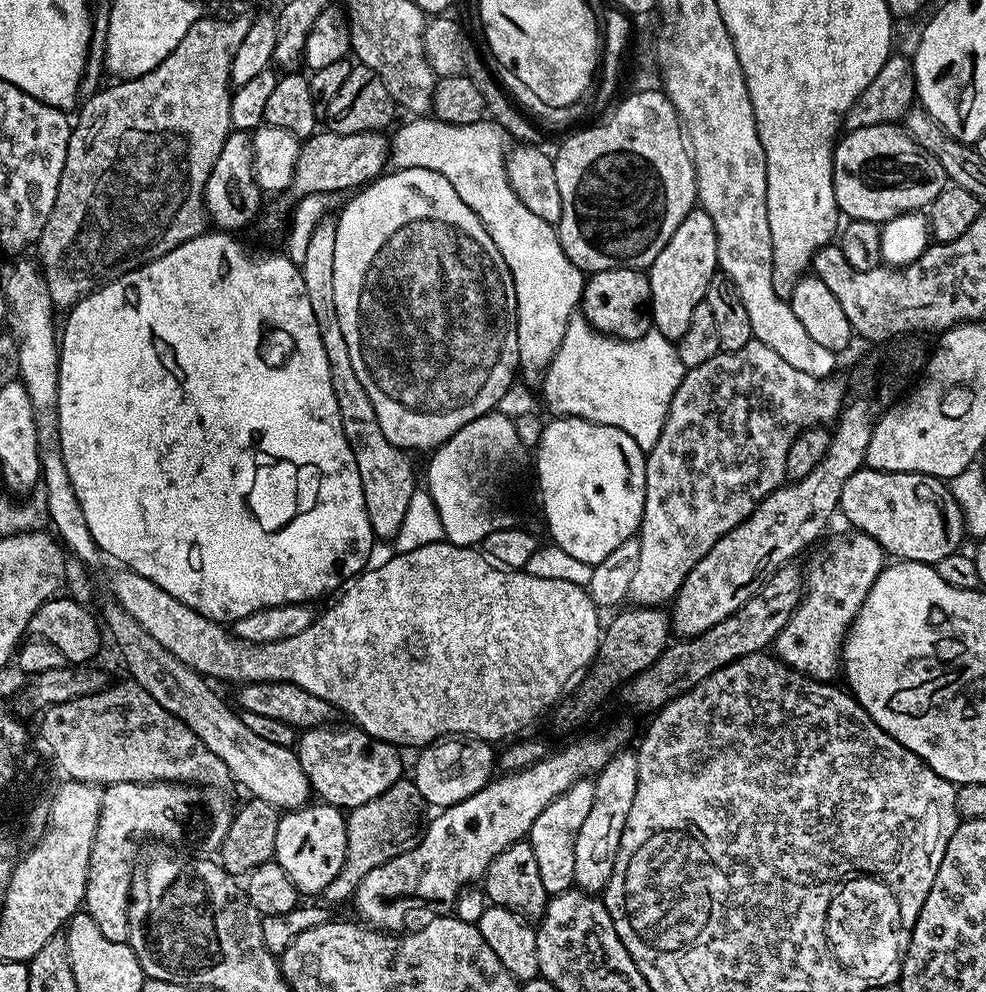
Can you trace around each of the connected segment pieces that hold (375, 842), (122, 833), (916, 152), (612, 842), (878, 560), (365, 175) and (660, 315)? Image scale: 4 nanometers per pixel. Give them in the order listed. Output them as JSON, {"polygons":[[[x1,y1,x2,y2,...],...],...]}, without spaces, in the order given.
{"polygons":[[[401,778,394,786,390,786,390,790,378,794,378,798,370,798,370,802,351,809,346,816,346,862,342,862,342,870,322,893,323,903,333,906,332,904,340,904,343,900,351,901,362,878,366,878,370,870,408,851,425,827,424,811,426,805,422,794,418,794,418,786,408,778]],[[118,782,103,789,102,810,98,814,98,830,94,834,94,846,90,850,90,870,86,874,86,894,82,908,90,918,94,918,98,930,102,930,103,936,110,938,110,942,128,942,128,901,132,894,132,873,138,867,136,855,140,852,140,843,147,836,165,836,176,844,189,840,192,844,201,844,208,851,205,853,215,853,226,838,226,830,230,830,234,815,234,804,224,794,219,788,199,784]],[[896,124,845,131,839,137,832,159,832,181,836,206,848,220,865,220,881,226,903,212,927,209,950,183,942,162,934,154,926,154]],[[621,750,594,777,594,803,574,842,575,887,593,894,603,893,608,887,618,846,626,830,626,818,630,818,630,806,634,806,634,790,638,790,638,758,635,751]],[[852,530,849,533,833,540,825,539,815,549,817,552,808,564,808,572,806,568,806,587,800,604,774,641,776,659,812,680,832,682,837,679,835,676,841,675,844,640,878,574,886,567,886,553,881,544,865,532]],[[320,130,301,143,290,192,293,197,299,198,310,194,344,192,347,188,359,190,365,184,371,184,389,164,390,140,384,132,334,134]],[[696,206,678,222,678,230,670,234,670,242,662,246,658,258,654,258,652,267,647,269,650,286,650,324,658,333,673,342,680,340,690,326,694,309,704,303,706,286,710,278,718,271,718,234,710,214]]]}

